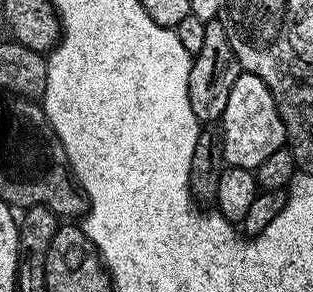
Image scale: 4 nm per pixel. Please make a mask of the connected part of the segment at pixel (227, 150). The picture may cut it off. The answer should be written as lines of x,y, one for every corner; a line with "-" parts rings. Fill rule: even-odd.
242,71
241,76
235,78
235,86
231,86
231,95
227,97
227,110
223,110
219,127
223,138
225,163
231,168
255,170
259,166
259,162
264,162
268,156
275,154
275,150
286,147
287,144
283,118
275,106
275,98
271,98
271,90
267,90
263,78
255,78
255,74
250,72

